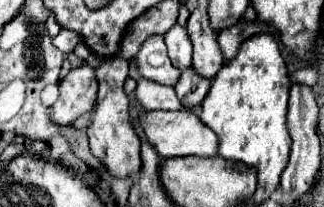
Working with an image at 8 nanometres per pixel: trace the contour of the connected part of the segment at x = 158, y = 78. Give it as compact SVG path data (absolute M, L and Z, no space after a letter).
M153 35L145 39L145 43L141 45L133 61L139 69L139 75L149 81L163 83L163 85L175 85L179 81L181 71L171 65L167 57L167 47L161 35Z

